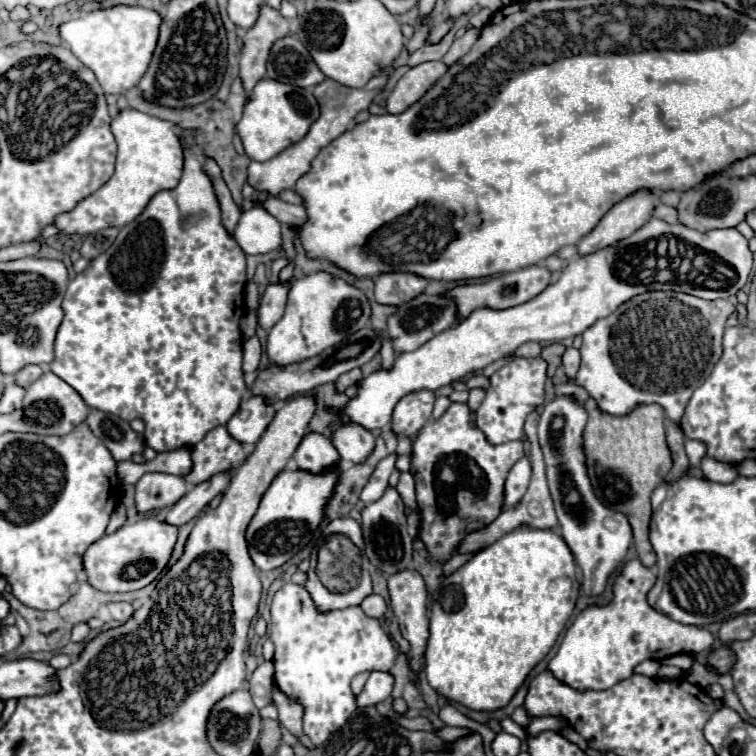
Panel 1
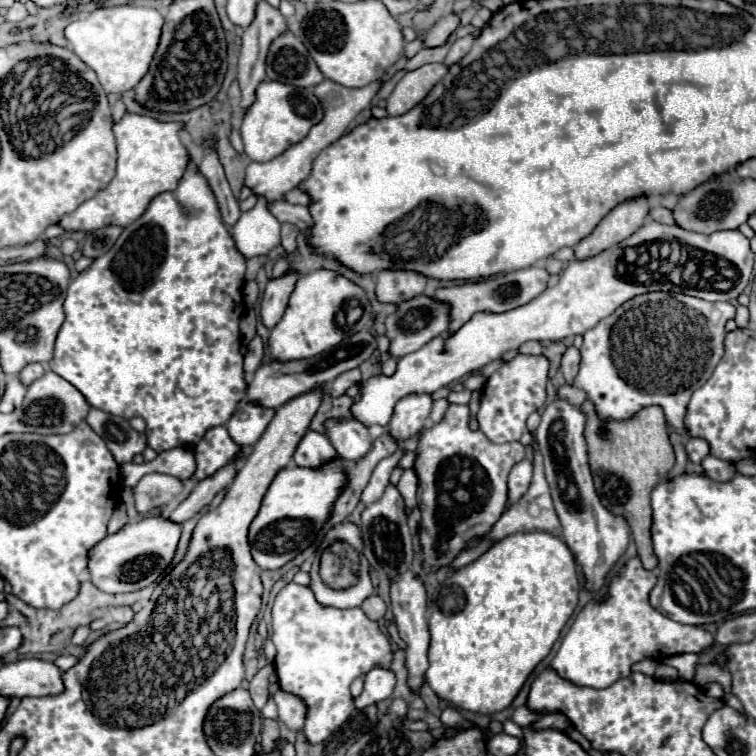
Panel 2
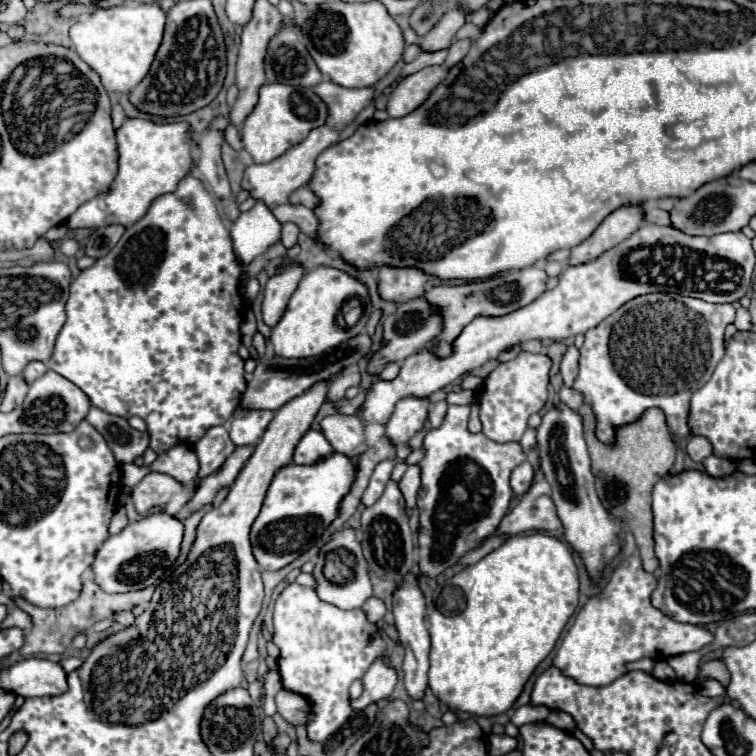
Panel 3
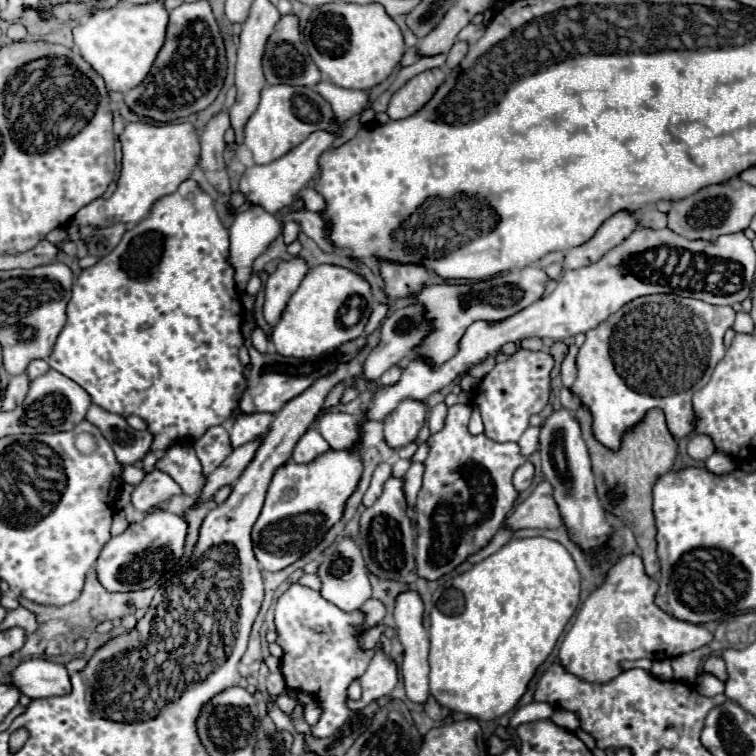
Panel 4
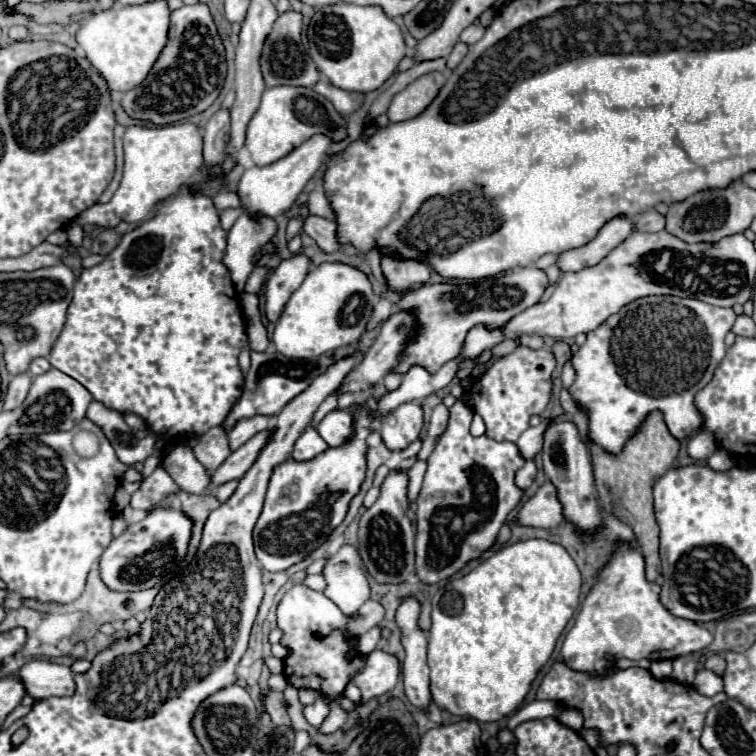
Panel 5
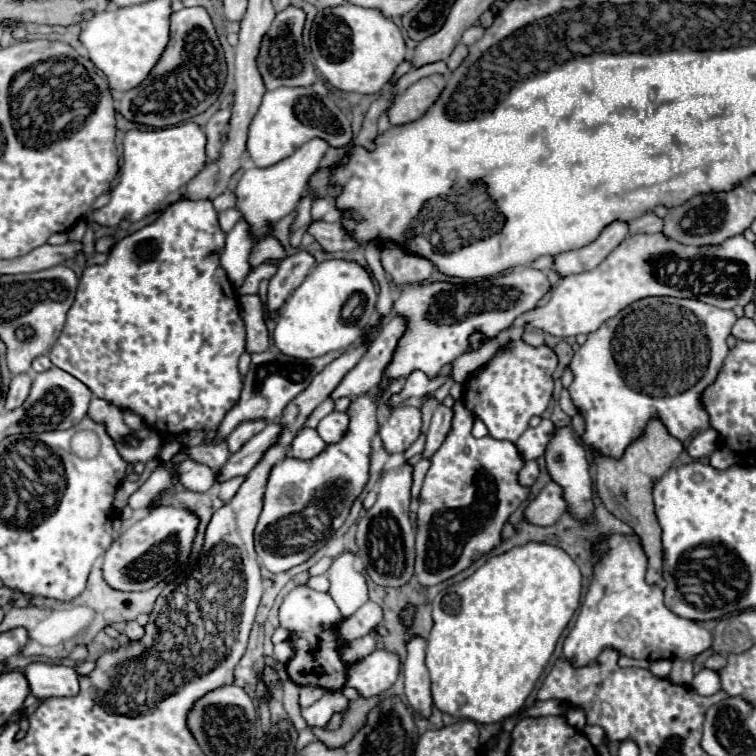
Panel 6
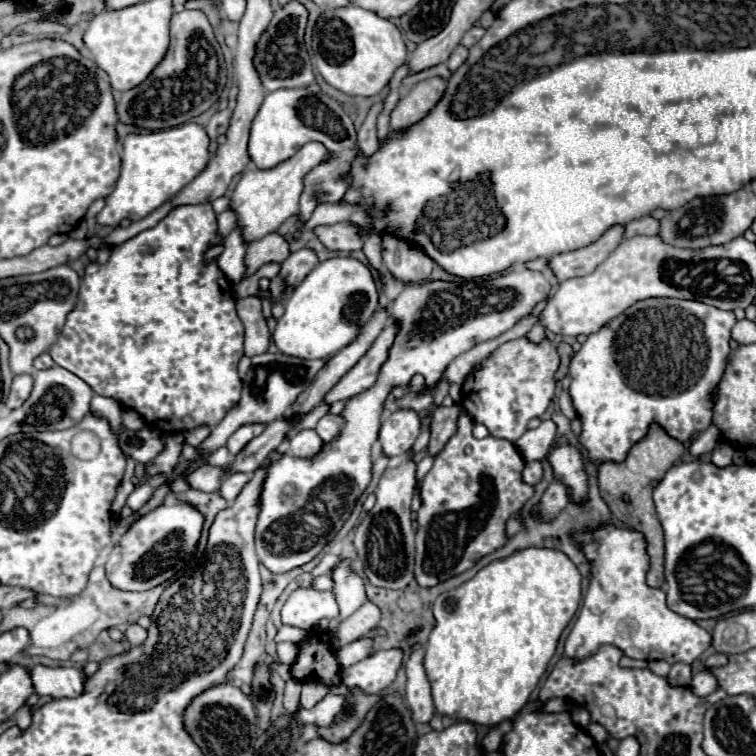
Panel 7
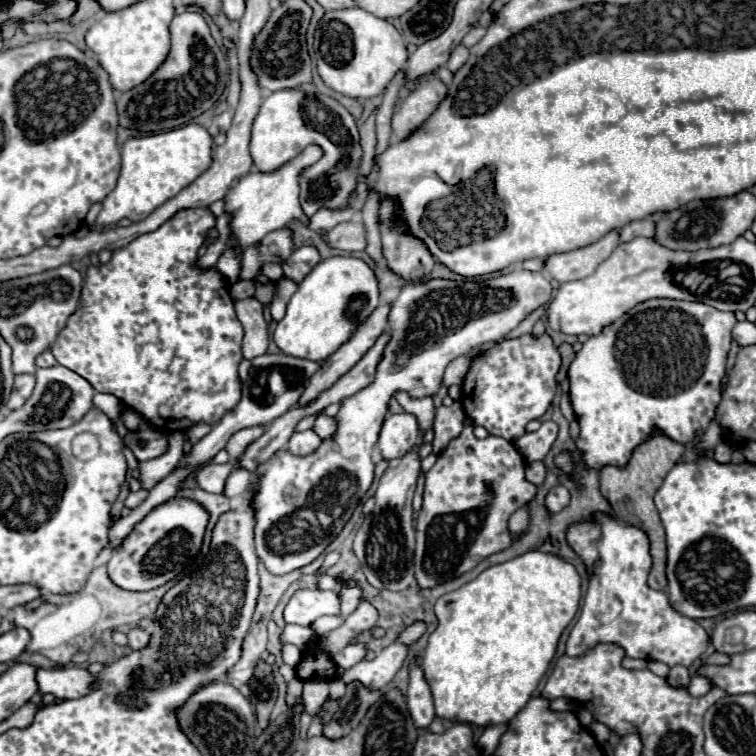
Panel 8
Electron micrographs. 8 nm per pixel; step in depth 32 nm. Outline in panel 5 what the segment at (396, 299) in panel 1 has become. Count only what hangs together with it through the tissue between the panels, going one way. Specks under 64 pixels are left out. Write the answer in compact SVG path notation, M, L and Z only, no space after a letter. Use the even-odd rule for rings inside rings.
M382 256L382 272L388 280L388 286L396 292L404 292L408 288L416 288L426 284L430 278L430 264L420 260L404 260L398 256Z

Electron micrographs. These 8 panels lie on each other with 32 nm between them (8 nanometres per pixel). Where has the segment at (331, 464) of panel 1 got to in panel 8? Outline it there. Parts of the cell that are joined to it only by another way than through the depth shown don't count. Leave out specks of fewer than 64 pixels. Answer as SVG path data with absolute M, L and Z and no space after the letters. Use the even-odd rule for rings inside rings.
M304 430L304 432L294 432L288 442L288 450L296 456L306 456L312 454L320 446L322 438L316 436L314 430Z

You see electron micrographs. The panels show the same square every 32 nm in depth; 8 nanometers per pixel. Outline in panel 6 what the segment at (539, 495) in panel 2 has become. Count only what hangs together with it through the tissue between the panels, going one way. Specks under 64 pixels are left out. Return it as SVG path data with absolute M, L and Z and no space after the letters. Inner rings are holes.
M546 486L536 500L532 500L526 508L526 516L530 522L538 526L554 524L560 514L566 510L564 492L560 486Z

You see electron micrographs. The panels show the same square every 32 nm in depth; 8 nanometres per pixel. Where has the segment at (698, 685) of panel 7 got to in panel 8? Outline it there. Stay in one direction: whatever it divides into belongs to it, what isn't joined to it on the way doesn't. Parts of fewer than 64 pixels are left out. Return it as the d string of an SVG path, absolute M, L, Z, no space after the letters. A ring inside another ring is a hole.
M692 676L690 684L688 684L688 692L692 696L704 696L710 688L712 688L712 684L708 680L704 680L702 676Z

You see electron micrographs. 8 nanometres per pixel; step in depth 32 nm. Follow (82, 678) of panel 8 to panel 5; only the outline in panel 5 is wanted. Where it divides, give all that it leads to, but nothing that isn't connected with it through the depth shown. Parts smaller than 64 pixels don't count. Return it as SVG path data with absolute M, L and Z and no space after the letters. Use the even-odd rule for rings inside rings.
M32 660L18 670L18 676L22 678L26 692L36 700L50 696L72 696L76 692L74 672L62 664Z

